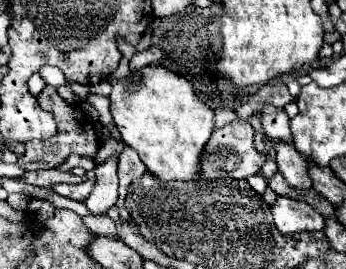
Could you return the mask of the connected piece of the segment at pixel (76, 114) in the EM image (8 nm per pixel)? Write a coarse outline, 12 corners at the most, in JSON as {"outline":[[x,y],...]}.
{"outline":[[55,86],[37,96],[55,116],[57,136],[31,140],[17,166],[49,170],[69,154],[95,156],[99,134]]}

